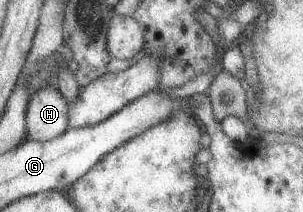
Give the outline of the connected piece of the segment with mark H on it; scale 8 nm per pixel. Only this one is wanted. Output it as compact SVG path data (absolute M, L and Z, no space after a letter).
M47 86L30 96L27 117L30 139L39 142L55 140L70 129L70 103L57 88Z

